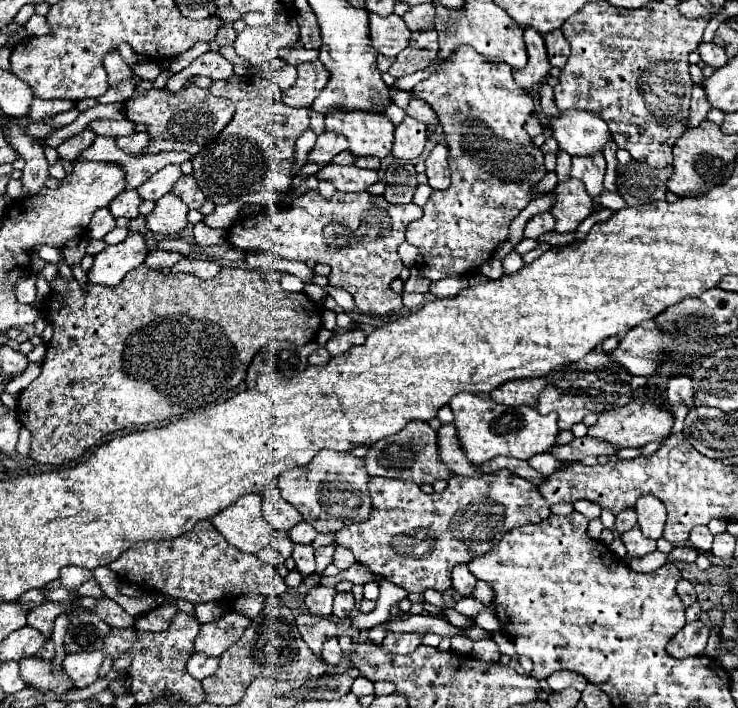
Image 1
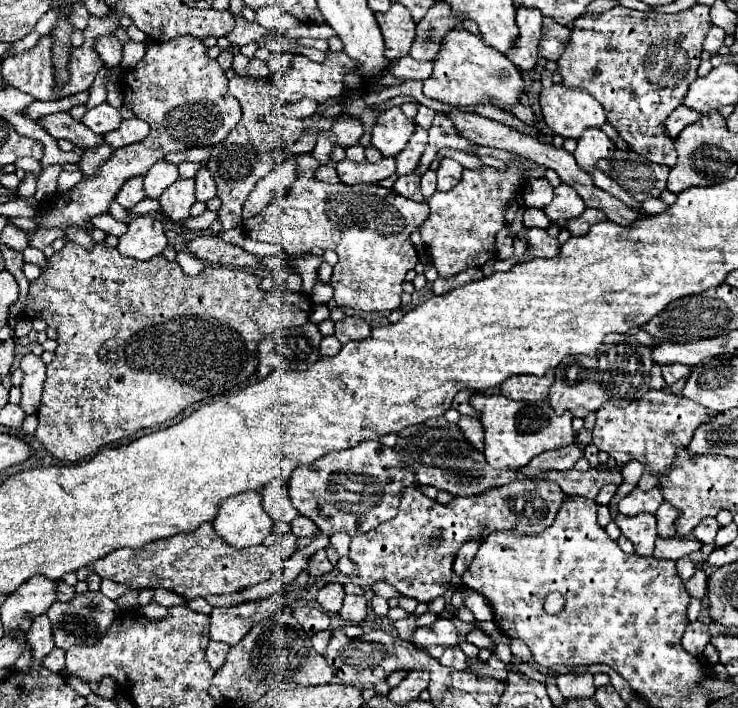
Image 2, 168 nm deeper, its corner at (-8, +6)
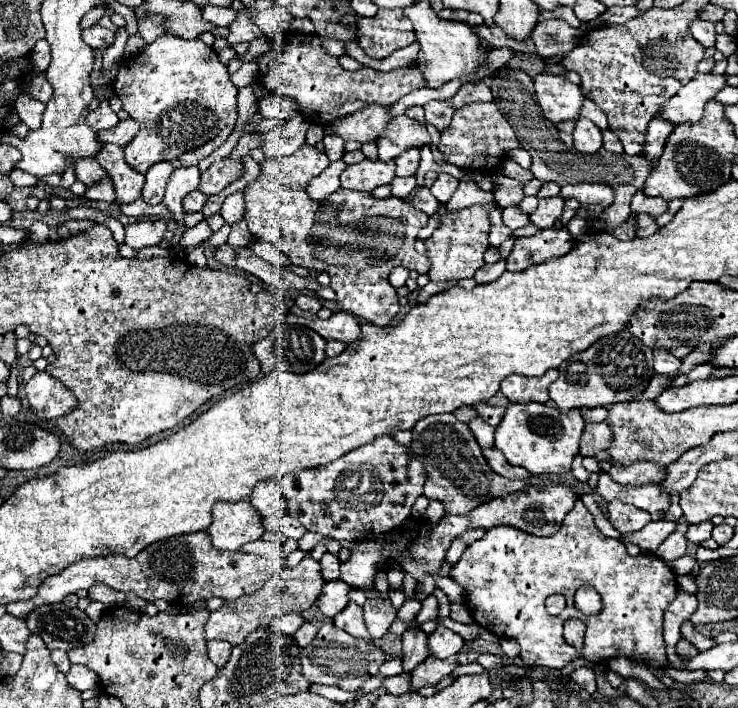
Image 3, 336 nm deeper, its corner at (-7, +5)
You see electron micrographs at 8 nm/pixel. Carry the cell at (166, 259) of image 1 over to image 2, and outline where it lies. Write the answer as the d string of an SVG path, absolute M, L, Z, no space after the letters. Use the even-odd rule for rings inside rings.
M203 234L203 236L193 238L187 244L187 250L189 250L189 254L193 254L199 260L209 262L209 264L221 264L221 266L231 264L231 266L243 266L243 268L263 268L253 254L241 250L239 246L227 244L227 242L211 236L211 234Z

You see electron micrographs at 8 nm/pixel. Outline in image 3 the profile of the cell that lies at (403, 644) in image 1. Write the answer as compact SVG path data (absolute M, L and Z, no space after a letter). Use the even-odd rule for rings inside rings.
M438 625L438 629L432 635L428 635L428 645L430 645L432 655L438 655L440 659L446 659L450 655L460 653L460 649L464 645L464 639L458 633L454 633L452 629L448 629L444 625Z

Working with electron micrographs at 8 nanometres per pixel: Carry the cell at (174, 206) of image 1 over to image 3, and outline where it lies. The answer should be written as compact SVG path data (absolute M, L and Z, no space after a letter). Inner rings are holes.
M178 167L174 169L174 173L168 179L166 185L166 197L164 197L164 205L168 207L168 211L172 213L172 219L182 225L184 221L184 211L182 211L182 199L190 193L196 191L200 183L200 171L198 167Z

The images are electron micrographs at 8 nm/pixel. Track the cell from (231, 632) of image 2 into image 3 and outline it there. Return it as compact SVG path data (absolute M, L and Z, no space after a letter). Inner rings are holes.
M304 557L300 561L300 565L296 565L292 569L290 567L284 569L280 575L272 577L254 595L244 595L242 599L226 601L220 609L212 611L210 619L206 623L206 629L204 629L204 637L208 641L216 639L216 641L228 641L230 645L240 645L248 633L268 627L272 617L280 617L286 613L302 613L302 611L310 609L316 603L316 599L322 591L322 585L324 585L324 579L320 575L320 563L314 561L312 557Z

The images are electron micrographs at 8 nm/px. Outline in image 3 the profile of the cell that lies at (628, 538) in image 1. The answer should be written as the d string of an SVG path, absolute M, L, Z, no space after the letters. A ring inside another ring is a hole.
M614 499L614 501L608 503L608 521L622 535L628 535L628 533L640 531L646 523L650 523L650 513Z

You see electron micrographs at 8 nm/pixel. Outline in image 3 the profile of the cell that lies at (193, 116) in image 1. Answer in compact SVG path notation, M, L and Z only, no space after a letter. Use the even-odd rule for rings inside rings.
M174 35L158 37L142 53L126 57L120 63L112 89L122 99L122 109L140 123L140 131L126 145L126 163L138 173L146 173L154 163L178 159L182 153L214 139L224 127L234 127L238 119L238 87L230 81L230 73L226 65L218 61L216 51L200 39L180 39Z

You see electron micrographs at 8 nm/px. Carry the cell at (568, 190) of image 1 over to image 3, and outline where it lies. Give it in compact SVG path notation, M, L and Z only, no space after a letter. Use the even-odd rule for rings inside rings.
M548 197L548 199L540 199L538 209L530 215L530 223L536 225L538 229L546 229L552 227L556 219L560 219L564 209L564 199L562 197Z

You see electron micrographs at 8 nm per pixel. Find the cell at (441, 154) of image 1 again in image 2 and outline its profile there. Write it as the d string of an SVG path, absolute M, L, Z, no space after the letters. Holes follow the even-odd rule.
M443 158L437 168L437 190L451 190L461 180L463 166L453 158Z

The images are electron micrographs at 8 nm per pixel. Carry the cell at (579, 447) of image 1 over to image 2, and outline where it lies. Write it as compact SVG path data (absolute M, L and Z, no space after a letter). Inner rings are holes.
M573 442L571 446L563 446L559 450L551 450L551 452L543 452L539 456L535 456L527 466L521 468L521 472L527 476L535 476L543 470L571 470L573 464L583 454L585 454L585 448L581 448L577 442Z

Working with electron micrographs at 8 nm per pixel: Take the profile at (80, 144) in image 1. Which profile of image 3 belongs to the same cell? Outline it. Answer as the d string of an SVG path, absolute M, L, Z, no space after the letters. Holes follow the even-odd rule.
M102 179L100 185L86 189L86 199L90 199L90 201L114 203L114 187L112 187L110 179Z

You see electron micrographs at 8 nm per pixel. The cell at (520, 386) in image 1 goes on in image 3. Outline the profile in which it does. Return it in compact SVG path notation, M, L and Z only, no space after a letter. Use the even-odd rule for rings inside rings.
M557 368L549 369L542 377L524 377L524 375L508 375L502 381L502 395L510 403L546 403L548 397L548 385L557 380L559 372Z

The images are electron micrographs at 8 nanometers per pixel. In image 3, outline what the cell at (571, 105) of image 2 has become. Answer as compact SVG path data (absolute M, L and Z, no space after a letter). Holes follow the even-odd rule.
M540 73L534 77L534 89L544 117L554 125L578 117L578 111L584 101L584 95L578 85L570 83L562 75Z

